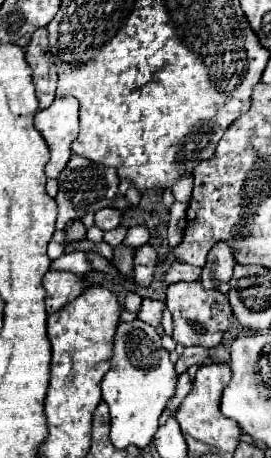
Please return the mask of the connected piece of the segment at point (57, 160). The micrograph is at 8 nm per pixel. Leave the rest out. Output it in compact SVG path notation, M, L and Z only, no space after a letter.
M71 96L55 98L49 108L35 114L35 128L41 132L51 150L45 174L49 178L57 178L71 158L69 146L79 134L79 100Z

